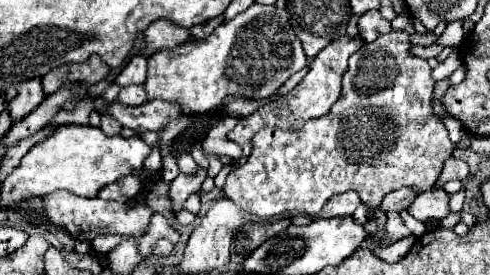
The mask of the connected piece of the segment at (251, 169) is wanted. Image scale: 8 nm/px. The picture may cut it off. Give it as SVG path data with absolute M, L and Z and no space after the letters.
M393 30L379 36L375 42L363 44L351 58L349 68L343 74L343 88L339 100L331 112L305 122L299 130L263 128L253 138L253 148L247 162L235 168L223 186L223 192L239 208L269 220L273 216L293 214L293 210L305 216L317 216L323 204L341 192L355 190L369 208L381 204L383 196L403 186L413 186L417 192L429 190L443 170L443 162L451 156L453 144L447 136L447 128L431 110L431 98L435 80L431 78L431 66L427 60L409 52L411 40L405 30Z

